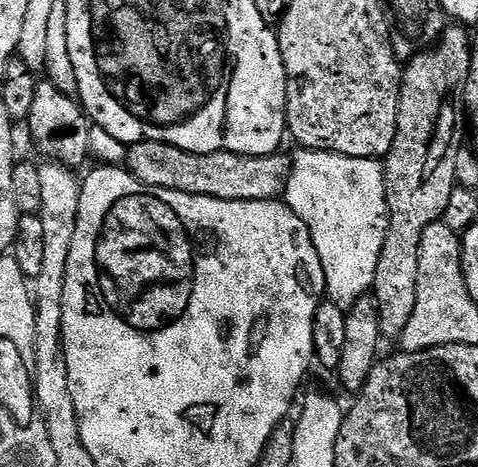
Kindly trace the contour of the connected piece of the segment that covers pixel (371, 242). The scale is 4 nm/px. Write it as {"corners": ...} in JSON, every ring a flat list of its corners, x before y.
{"corners":[[301,149,295,150,296,154,291,154,290,160,292,170,288,176,288,185,282,194,283,200,294,211,294,215,298,215,298,219,302,219,302,223,306,223,306,227,310,231,310,239,314,239,314,247,318,251,318,259,322,259,322,271,326,275,326,297,332,301,339,309,345,311,352,308,354,303,358,303,358,299,369,296,372,293,372,284,374,283,374,275,378,271,378,259,382,255,382,247,386,243,386,235,388,234,388,192,384,186,384,167,379,160,370,157,347,157,346,155,338,155,337,153,327,153,326,151,318,151,317,149]]}

